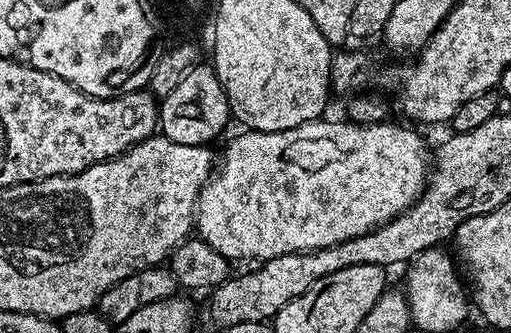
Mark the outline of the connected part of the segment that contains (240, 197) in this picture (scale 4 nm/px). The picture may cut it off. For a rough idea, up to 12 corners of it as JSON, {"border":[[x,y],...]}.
{"border":[[414,129],[244,130],[196,199],[230,262],[322,250],[420,199]]}

